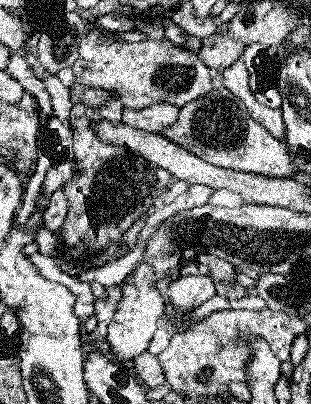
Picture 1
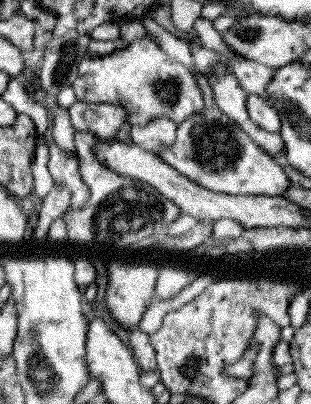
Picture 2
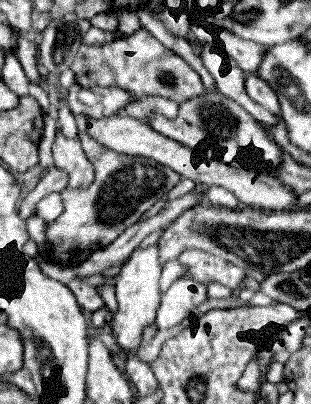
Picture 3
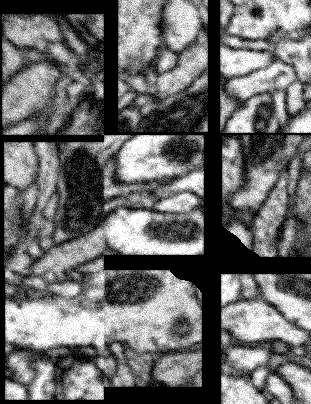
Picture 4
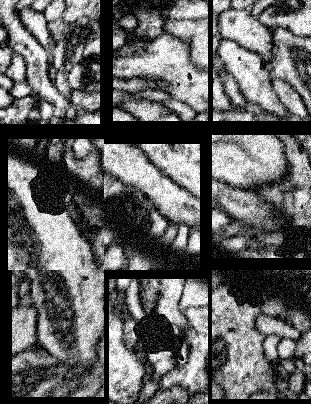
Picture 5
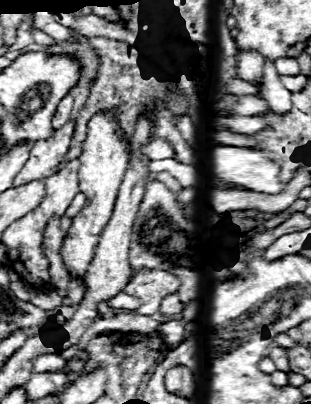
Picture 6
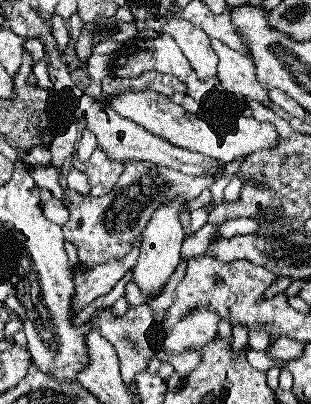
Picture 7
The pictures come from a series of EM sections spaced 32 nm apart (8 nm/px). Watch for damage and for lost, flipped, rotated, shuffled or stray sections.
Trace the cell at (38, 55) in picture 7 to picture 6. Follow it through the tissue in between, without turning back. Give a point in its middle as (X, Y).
(52, 361)

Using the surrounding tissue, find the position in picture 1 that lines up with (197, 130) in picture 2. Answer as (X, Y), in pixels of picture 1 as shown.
(203, 111)

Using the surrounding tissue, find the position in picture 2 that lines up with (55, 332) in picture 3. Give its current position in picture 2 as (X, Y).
(51, 312)

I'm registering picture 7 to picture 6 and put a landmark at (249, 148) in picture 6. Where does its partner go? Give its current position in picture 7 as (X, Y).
(217, 326)

